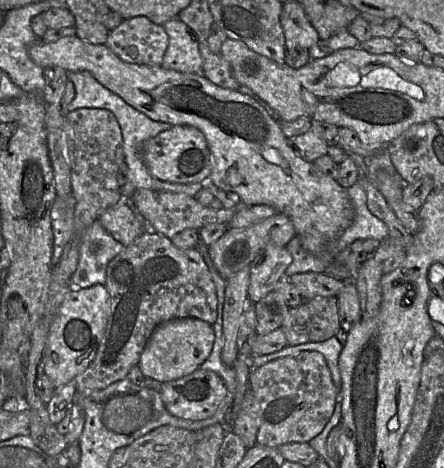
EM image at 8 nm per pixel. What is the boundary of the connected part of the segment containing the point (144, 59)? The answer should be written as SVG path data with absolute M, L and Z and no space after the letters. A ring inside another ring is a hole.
M145 16L124 19L110 31L106 46L126 63L161 66L168 47L168 35L163 25L153 23Z

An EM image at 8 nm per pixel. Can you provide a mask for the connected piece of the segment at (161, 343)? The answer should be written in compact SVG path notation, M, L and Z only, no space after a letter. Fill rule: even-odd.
M198 318L172 319L160 323L149 337L139 360L145 377L162 383L174 381L199 369L211 354L215 340L213 326Z

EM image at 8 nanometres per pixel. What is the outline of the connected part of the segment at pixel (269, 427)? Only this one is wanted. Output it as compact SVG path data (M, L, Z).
M302 351L296 355L279 358L253 369L249 374L249 386L258 405L256 443L275 448L287 443L308 443L320 434L333 414L340 391L333 383L324 356L317 351Z

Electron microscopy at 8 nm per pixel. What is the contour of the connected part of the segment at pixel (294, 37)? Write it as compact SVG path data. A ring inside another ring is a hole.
M298 1L283 4L280 21L286 49L295 49L296 47L309 49L319 41L316 30Z

